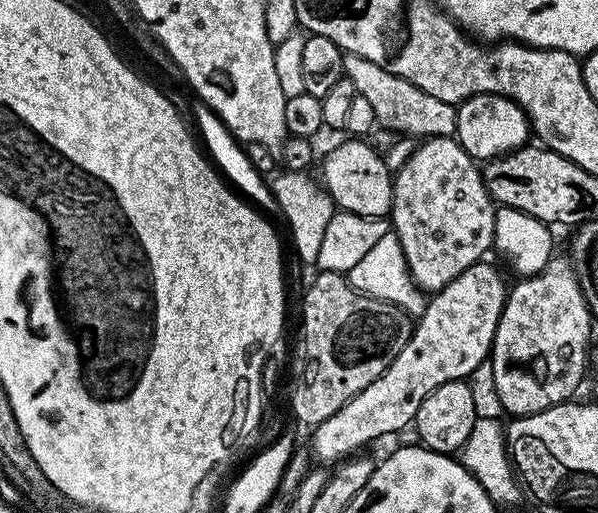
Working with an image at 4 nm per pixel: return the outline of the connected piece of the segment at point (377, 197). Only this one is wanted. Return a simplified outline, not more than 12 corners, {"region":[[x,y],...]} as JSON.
{"region":[[358,137],[322,163],[324,190],[343,211],[389,216],[392,172]]}

